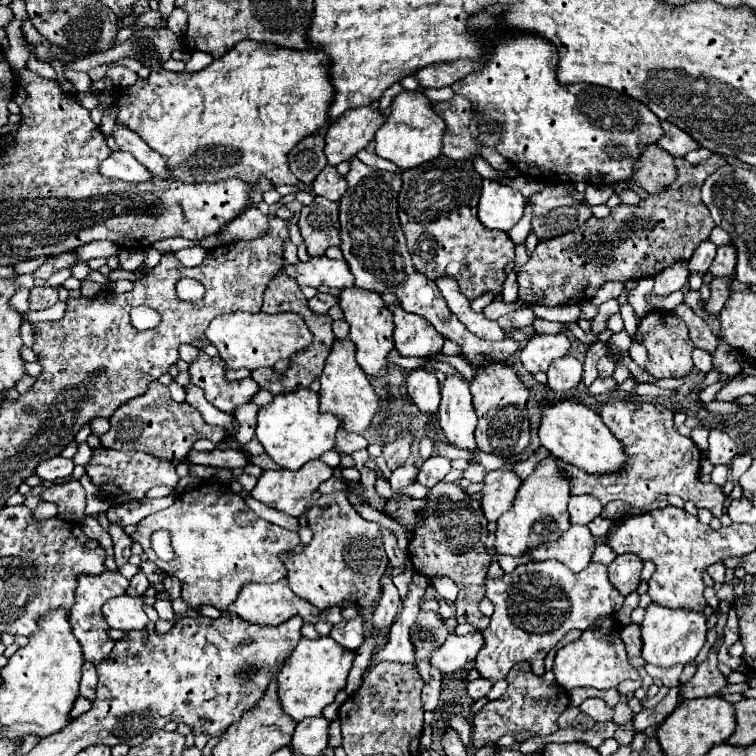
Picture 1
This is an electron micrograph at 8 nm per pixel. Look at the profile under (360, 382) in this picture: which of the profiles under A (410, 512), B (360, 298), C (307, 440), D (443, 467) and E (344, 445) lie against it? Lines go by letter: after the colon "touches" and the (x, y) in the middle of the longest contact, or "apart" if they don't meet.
A: apart
B: touches (355, 357)
C: touches (327, 412)
D: apart
E: touches (350, 431)

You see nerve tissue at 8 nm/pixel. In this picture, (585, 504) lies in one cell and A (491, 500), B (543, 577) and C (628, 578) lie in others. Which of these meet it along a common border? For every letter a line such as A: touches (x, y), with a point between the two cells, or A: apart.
A: apart
B: apart
C: apart

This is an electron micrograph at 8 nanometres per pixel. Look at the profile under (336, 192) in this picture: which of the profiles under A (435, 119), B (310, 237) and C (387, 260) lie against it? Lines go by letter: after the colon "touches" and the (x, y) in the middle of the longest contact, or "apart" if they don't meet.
A: apart
B: touches (326, 198)
C: touches (346, 189)

